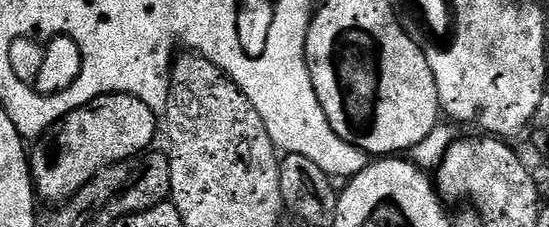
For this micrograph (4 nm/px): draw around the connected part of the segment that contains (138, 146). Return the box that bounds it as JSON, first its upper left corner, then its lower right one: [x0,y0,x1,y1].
[30,94,158,205]

